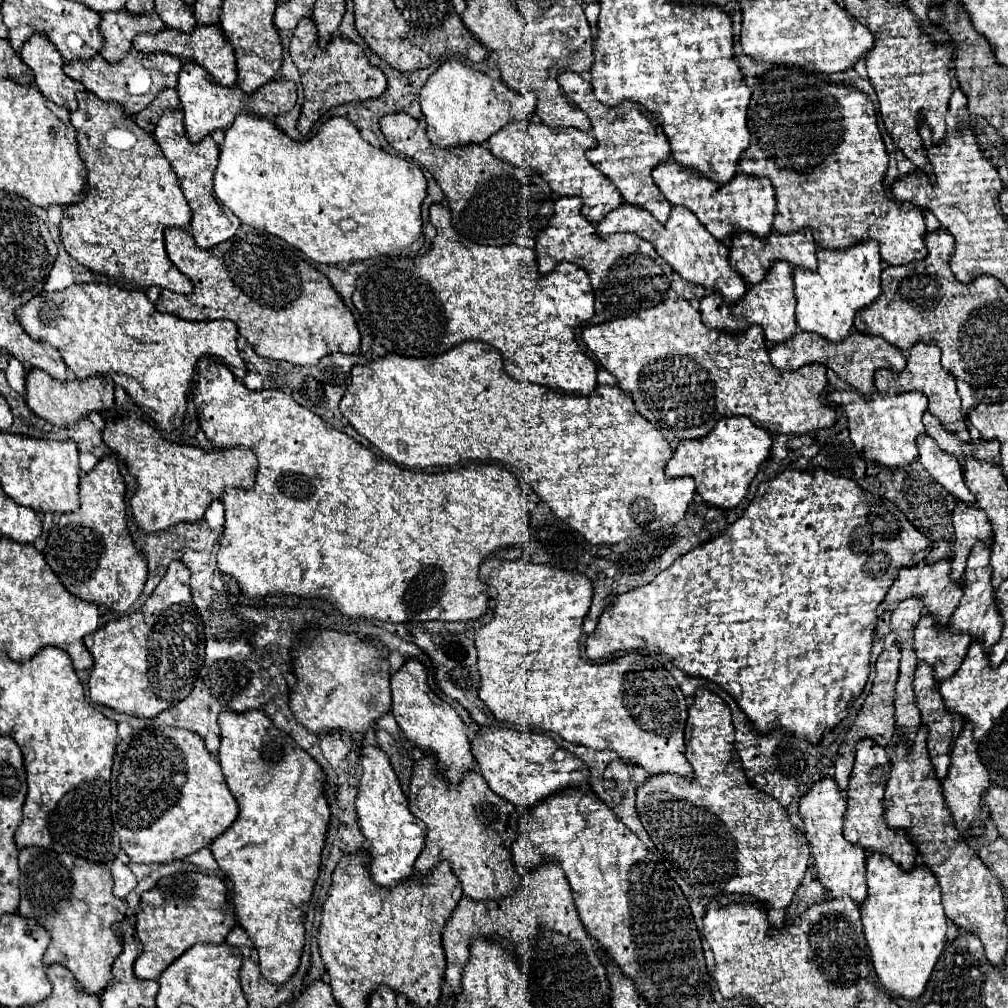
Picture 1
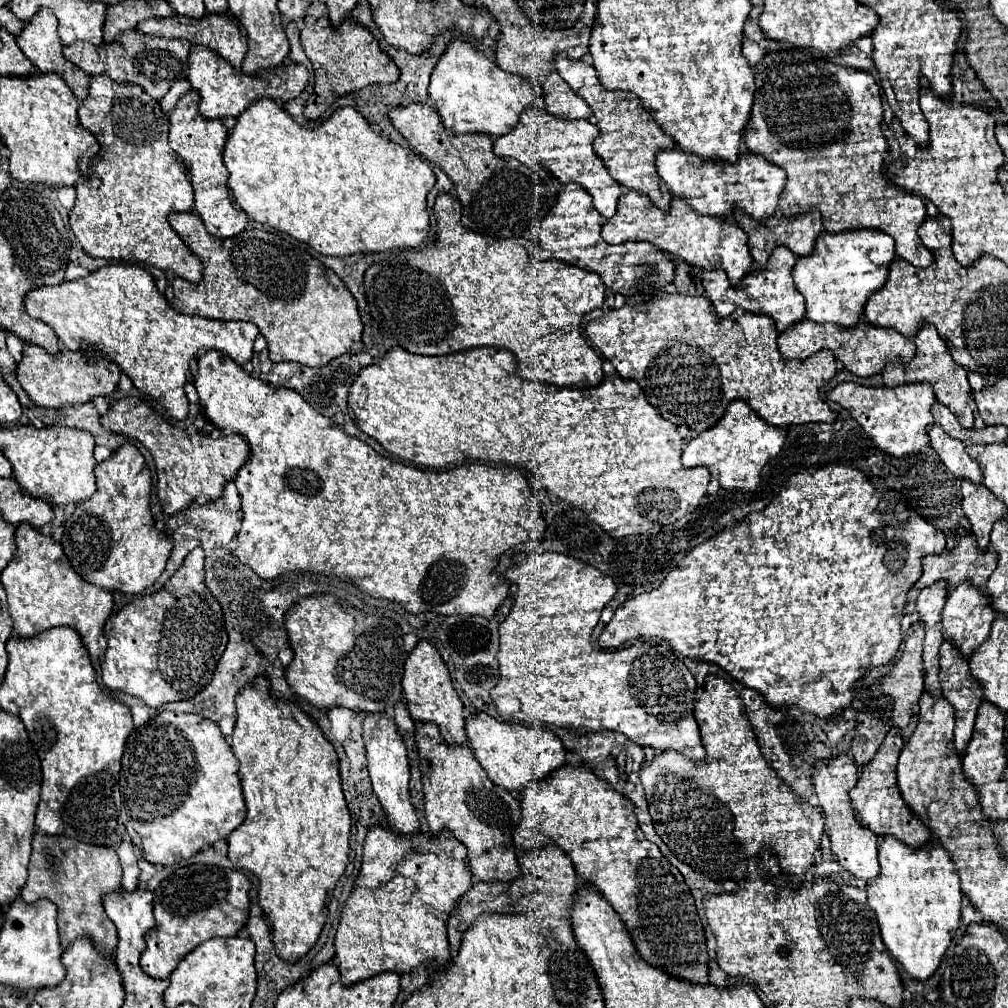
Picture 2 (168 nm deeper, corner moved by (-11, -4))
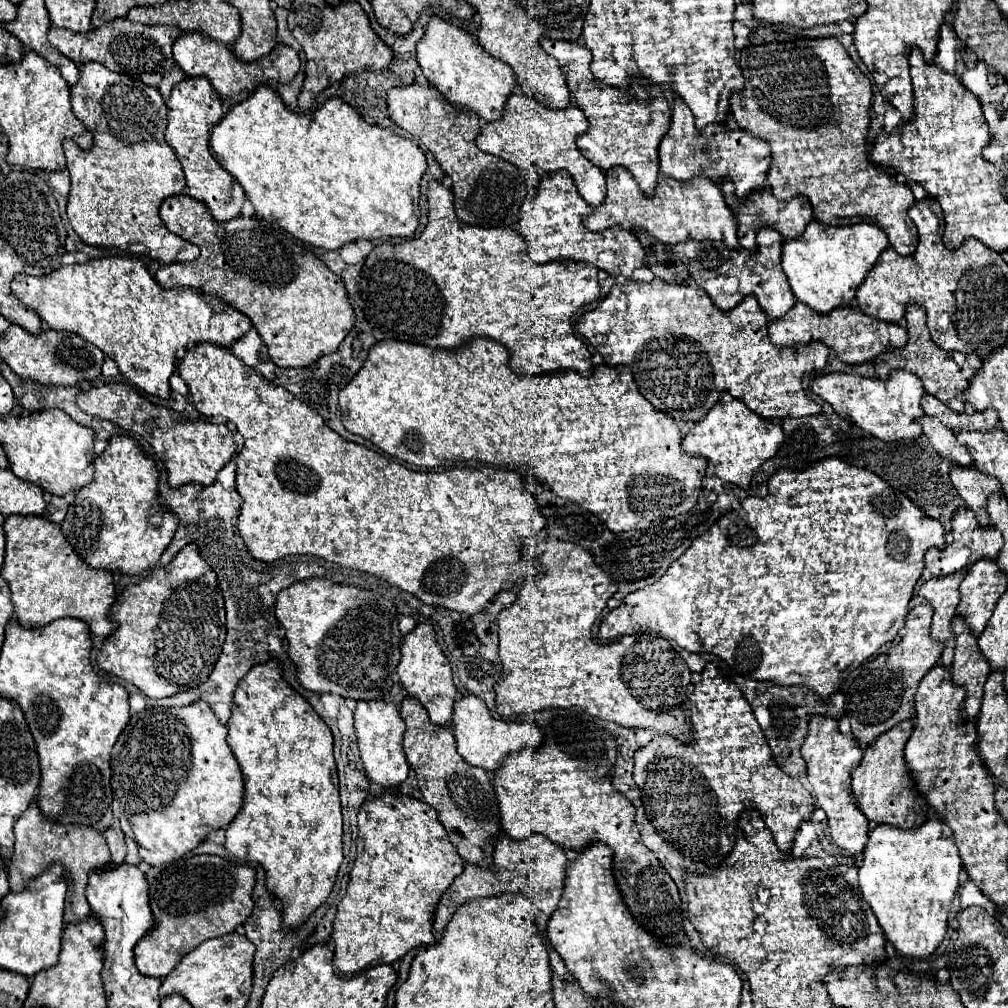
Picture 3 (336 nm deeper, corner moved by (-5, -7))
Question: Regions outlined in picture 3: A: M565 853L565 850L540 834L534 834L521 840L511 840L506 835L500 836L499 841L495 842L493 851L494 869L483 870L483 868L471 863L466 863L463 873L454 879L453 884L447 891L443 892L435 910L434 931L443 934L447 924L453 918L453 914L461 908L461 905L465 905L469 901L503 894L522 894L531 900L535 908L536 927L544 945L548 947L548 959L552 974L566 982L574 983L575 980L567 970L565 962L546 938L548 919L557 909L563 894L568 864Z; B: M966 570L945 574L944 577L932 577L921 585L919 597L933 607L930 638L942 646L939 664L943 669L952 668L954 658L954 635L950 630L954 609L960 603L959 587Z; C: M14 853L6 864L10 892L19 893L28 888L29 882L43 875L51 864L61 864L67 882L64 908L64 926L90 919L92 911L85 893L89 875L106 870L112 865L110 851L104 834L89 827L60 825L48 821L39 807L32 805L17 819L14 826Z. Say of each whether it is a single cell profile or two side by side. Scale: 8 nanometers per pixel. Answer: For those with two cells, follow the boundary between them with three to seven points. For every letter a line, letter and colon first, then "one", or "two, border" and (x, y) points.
A: one
B: one
C: one

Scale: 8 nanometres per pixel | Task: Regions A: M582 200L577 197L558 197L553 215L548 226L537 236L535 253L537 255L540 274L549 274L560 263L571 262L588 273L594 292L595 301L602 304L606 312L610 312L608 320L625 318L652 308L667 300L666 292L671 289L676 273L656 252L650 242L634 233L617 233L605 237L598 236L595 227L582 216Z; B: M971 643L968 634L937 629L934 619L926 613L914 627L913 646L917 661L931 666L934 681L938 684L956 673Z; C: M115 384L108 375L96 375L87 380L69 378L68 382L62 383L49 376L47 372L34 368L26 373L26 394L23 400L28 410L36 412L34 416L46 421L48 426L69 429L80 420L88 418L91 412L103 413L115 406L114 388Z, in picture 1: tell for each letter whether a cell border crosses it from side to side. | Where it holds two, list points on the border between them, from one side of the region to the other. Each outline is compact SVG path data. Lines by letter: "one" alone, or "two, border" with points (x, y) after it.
A: one
B: one
C: one

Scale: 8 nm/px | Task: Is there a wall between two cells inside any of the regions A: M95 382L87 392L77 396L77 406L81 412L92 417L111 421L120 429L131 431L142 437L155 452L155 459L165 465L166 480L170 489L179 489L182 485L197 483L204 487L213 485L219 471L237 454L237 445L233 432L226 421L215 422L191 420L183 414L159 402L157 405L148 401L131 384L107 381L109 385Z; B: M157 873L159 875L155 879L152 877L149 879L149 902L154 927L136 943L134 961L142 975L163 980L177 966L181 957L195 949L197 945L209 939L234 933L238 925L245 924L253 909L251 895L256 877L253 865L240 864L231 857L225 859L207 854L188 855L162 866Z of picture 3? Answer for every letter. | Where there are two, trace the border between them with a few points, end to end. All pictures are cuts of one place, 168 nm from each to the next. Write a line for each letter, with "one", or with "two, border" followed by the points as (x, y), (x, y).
A: one
B: one

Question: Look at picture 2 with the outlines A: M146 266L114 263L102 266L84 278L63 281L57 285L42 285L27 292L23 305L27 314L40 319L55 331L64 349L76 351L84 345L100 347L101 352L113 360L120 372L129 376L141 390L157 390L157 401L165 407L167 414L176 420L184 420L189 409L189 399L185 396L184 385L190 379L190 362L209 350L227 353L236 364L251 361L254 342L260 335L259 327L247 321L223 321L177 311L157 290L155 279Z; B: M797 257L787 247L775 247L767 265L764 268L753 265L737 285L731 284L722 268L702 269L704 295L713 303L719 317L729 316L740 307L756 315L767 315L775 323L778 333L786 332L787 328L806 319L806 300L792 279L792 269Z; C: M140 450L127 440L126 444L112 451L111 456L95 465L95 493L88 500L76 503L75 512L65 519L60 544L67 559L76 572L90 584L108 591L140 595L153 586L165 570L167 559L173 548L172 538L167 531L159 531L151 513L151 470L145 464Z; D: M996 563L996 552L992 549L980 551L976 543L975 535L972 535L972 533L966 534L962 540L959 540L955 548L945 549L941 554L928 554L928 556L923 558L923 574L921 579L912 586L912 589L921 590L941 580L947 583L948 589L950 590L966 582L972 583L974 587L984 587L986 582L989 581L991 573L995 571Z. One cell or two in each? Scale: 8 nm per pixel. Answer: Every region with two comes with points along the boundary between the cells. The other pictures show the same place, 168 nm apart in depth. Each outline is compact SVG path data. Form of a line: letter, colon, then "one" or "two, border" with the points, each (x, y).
A: one
B: one
C: one
D: one

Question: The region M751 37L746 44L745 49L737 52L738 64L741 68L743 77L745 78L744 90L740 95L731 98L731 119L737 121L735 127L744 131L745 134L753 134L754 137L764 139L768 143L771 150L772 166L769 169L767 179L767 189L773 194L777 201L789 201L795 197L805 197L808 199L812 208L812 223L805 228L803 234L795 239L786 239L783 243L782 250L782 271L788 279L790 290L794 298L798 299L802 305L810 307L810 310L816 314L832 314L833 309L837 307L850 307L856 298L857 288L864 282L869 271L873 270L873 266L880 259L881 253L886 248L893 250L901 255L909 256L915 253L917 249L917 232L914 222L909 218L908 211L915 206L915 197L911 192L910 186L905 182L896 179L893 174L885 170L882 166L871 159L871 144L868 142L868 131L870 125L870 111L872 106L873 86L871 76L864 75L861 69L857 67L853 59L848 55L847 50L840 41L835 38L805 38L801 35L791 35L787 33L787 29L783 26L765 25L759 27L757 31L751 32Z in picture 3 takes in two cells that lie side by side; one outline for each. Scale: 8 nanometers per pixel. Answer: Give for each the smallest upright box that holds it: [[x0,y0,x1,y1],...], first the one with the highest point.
[[731,25,917,256],[782,217,890,314]]

